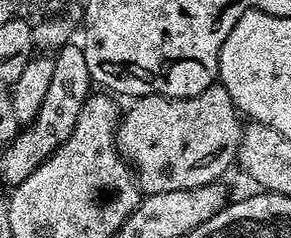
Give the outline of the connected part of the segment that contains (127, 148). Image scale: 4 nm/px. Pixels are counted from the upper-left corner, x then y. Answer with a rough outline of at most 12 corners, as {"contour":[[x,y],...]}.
{"contour":[[222,85],[146,94],[116,148],[145,195],[220,182],[241,115]]}

